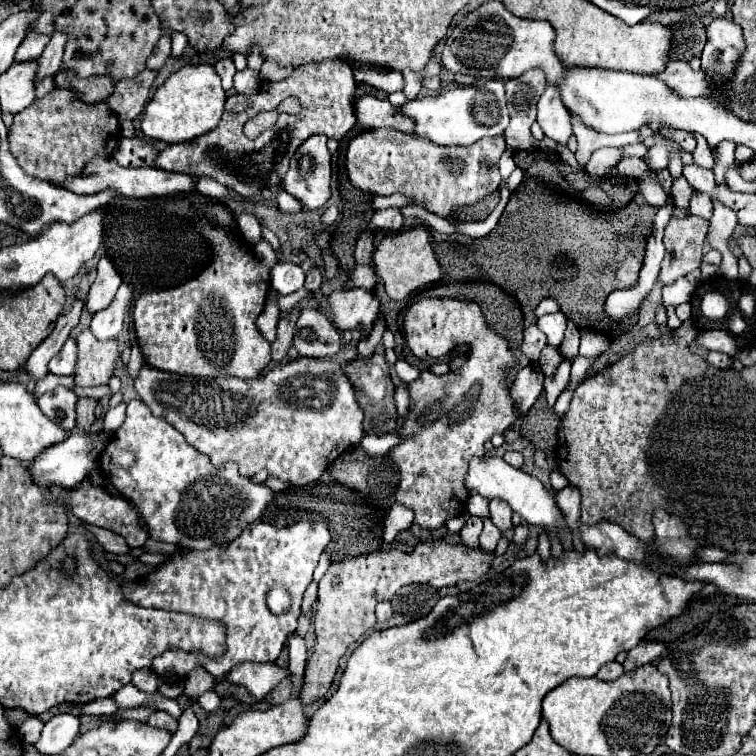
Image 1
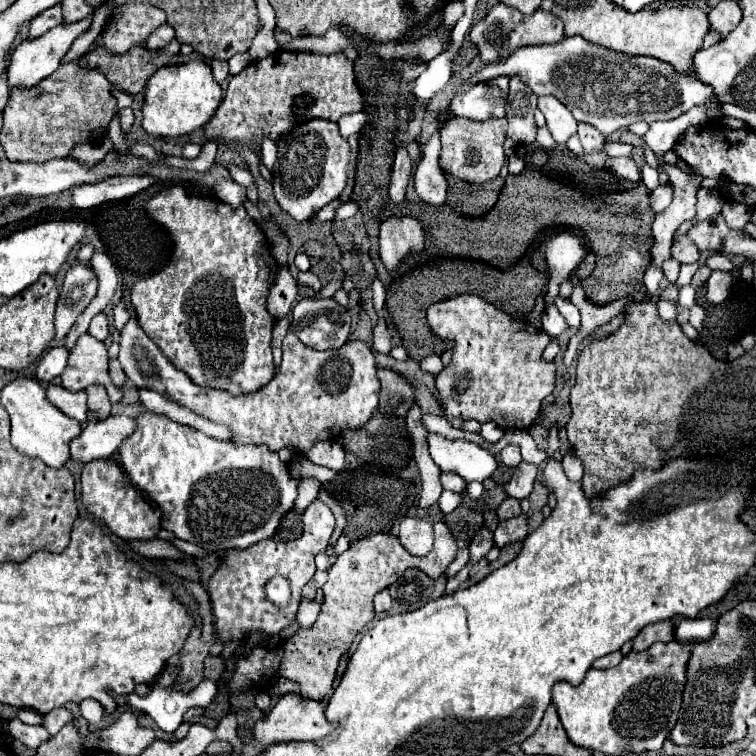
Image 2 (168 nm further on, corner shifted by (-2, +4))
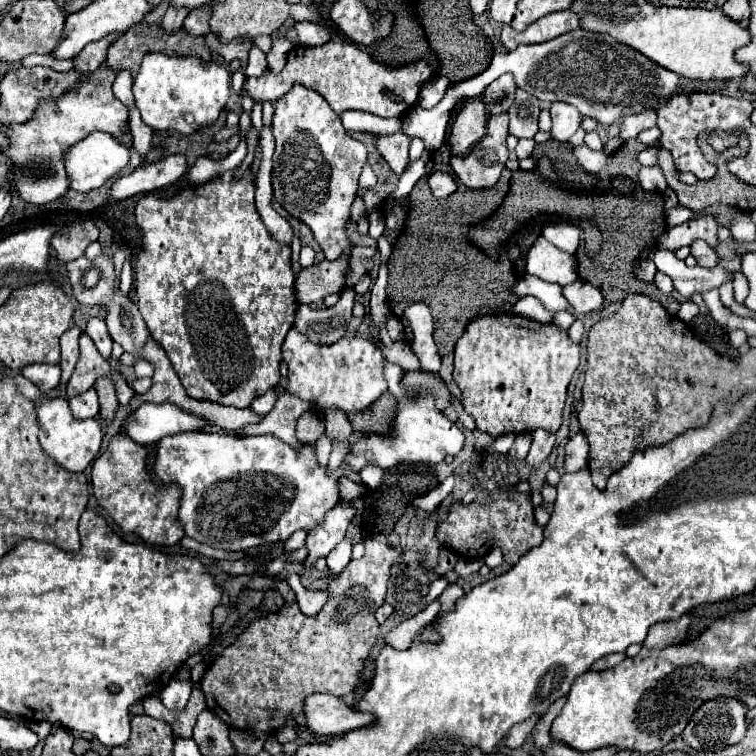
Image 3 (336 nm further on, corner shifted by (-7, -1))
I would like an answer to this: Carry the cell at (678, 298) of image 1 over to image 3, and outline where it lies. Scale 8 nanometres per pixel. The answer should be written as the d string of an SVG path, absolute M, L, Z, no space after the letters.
M657 249L655 257L653 257L657 269L665 275L671 277L675 289L683 295L683 297L693 297L693 295L701 295L707 289L717 289L721 287L725 281L733 279L733 271L725 269L725 267L715 267L715 269L705 269L705 267L687 267L685 261L677 259L673 251L667 249Z

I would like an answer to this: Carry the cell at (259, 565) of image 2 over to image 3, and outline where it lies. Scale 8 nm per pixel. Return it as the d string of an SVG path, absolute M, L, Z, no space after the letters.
M341 501L337 507L333 507L333 509L325 515L325 521L323 521L315 531L311 531L311 533L307 535L309 557L305 559L305 567L303 567L303 571L313 569L313 561L315 561L317 557L327 557L327 555L329 555L329 551L331 551L331 549L345 537L347 527L349 527L349 523L351 523L351 519L353 519L355 513L357 513L357 509L351 505L351 501Z

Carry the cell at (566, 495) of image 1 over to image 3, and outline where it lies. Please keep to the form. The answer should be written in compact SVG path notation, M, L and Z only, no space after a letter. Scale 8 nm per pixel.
M579 431L575 433L573 437L569 437L567 445L565 445L565 465L563 465L563 471L565 473L575 473L579 469L585 469L587 467L587 461L589 461L589 445L587 445L587 439L585 435Z

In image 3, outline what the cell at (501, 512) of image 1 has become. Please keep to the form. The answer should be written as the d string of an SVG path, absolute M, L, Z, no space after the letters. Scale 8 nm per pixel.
M537 429L531 435L533 435L533 443L531 443L531 449L529 449L529 455L527 455L525 461L531 467L537 467L537 465L541 465L541 461L545 461L551 455L557 435L549 433L545 429Z

